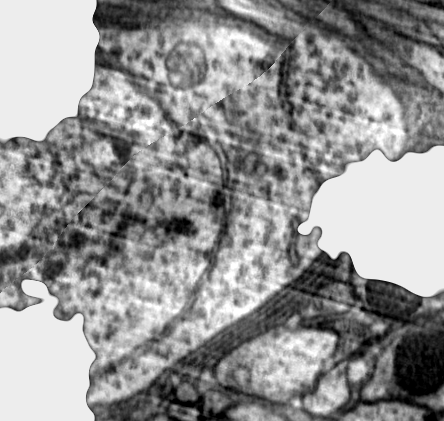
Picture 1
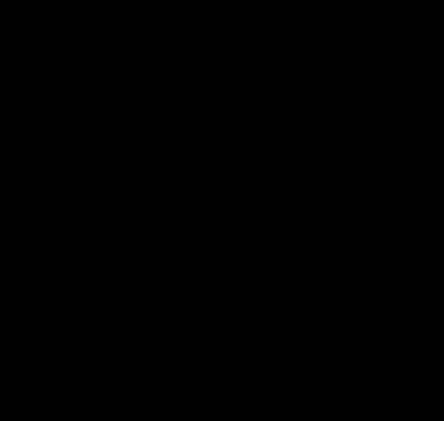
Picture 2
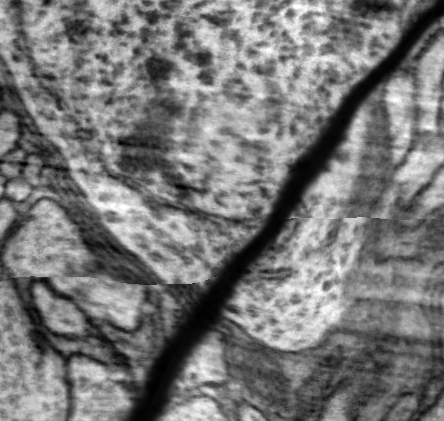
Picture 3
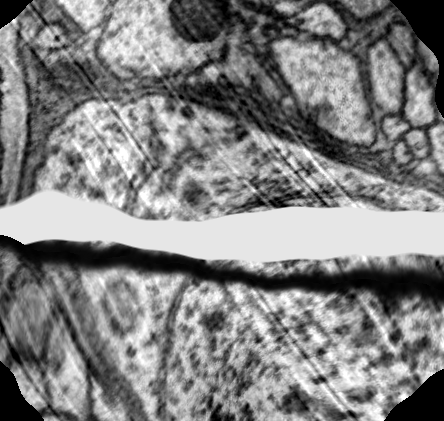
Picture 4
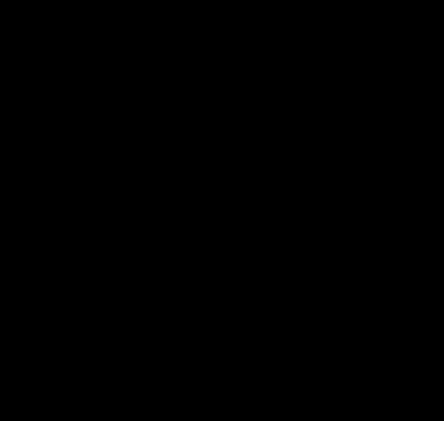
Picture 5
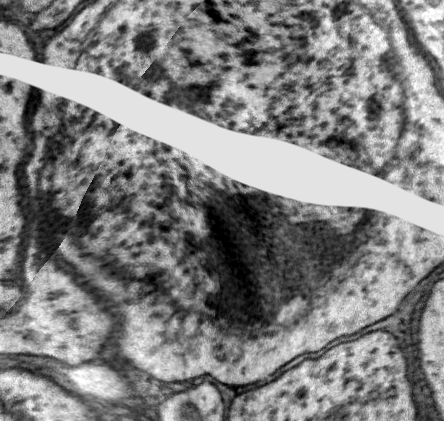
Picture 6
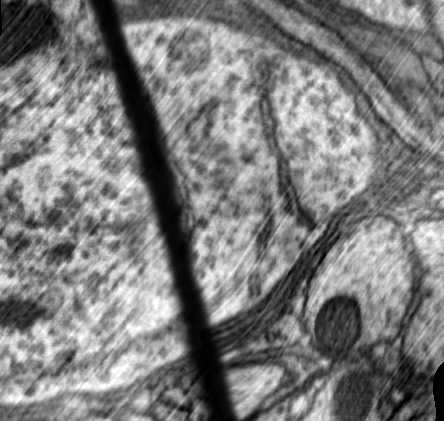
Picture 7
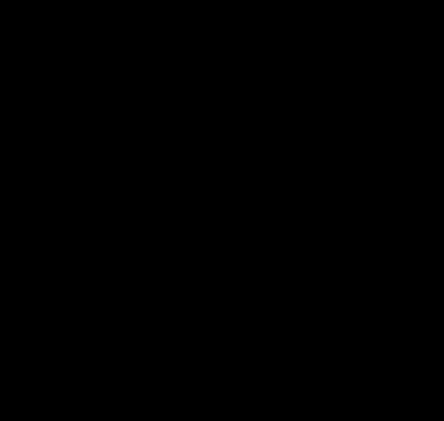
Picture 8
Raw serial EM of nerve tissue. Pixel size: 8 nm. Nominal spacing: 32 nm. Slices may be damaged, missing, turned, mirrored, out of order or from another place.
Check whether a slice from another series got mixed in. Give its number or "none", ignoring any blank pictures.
6

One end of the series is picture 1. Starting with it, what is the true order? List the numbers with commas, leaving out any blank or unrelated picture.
1, 7, 4, 3

